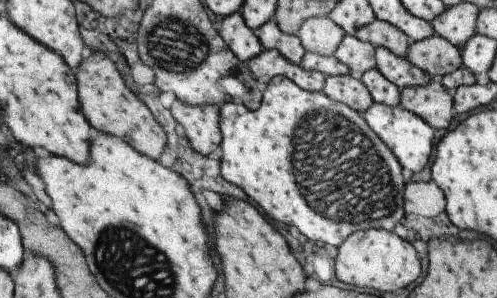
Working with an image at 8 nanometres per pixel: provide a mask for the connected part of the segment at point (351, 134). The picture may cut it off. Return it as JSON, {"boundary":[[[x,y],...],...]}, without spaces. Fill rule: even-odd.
{"boundary":[[[276,76],[269,80],[264,86],[263,98],[260,107],[255,110],[249,110],[244,104],[237,100],[225,102],[220,106],[219,124],[222,132],[222,158],[220,173],[222,177],[232,185],[239,187],[252,199],[260,205],[260,209],[266,213],[269,221],[282,221],[284,225],[294,225],[302,235],[306,235],[308,243],[315,242],[318,247],[328,243],[339,247],[344,240],[352,233],[357,231],[369,230],[372,228],[382,228],[388,231],[399,225],[404,220],[405,209],[403,208],[403,191],[405,190],[404,178],[402,177],[402,167],[398,163],[396,156],[390,151],[390,148],[374,133],[374,130],[366,123],[362,114],[352,109],[349,105],[337,102],[328,94],[322,92],[311,92],[298,87],[291,79],[284,76]]]}

